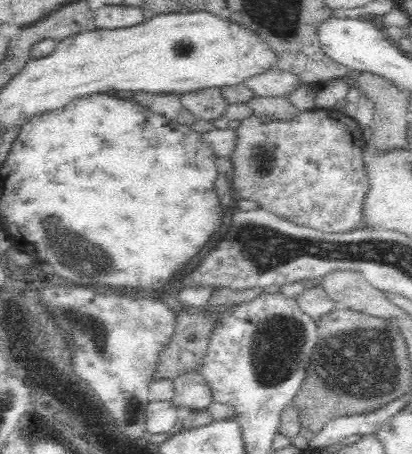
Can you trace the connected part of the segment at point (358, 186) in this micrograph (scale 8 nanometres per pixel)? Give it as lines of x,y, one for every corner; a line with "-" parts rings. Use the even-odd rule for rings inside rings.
334,108
332,110
313,109
312,111
301,111
297,118
289,120
289,122
264,120
253,115
241,121
241,125
237,129
237,141
239,141
237,142
237,150
235,150
235,154
231,156
230,160
234,164
233,171
231,172
234,178
233,191
238,192
241,198
259,203
261,209
272,212
278,218
283,218
296,226
317,228
320,232
341,233
353,231
357,228
357,224
361,224
365,220
364,204
371,184
364,165
364,150
366,145
363,138
363,128
353,117
349,117
344,112
339,112
339,110
334,110

